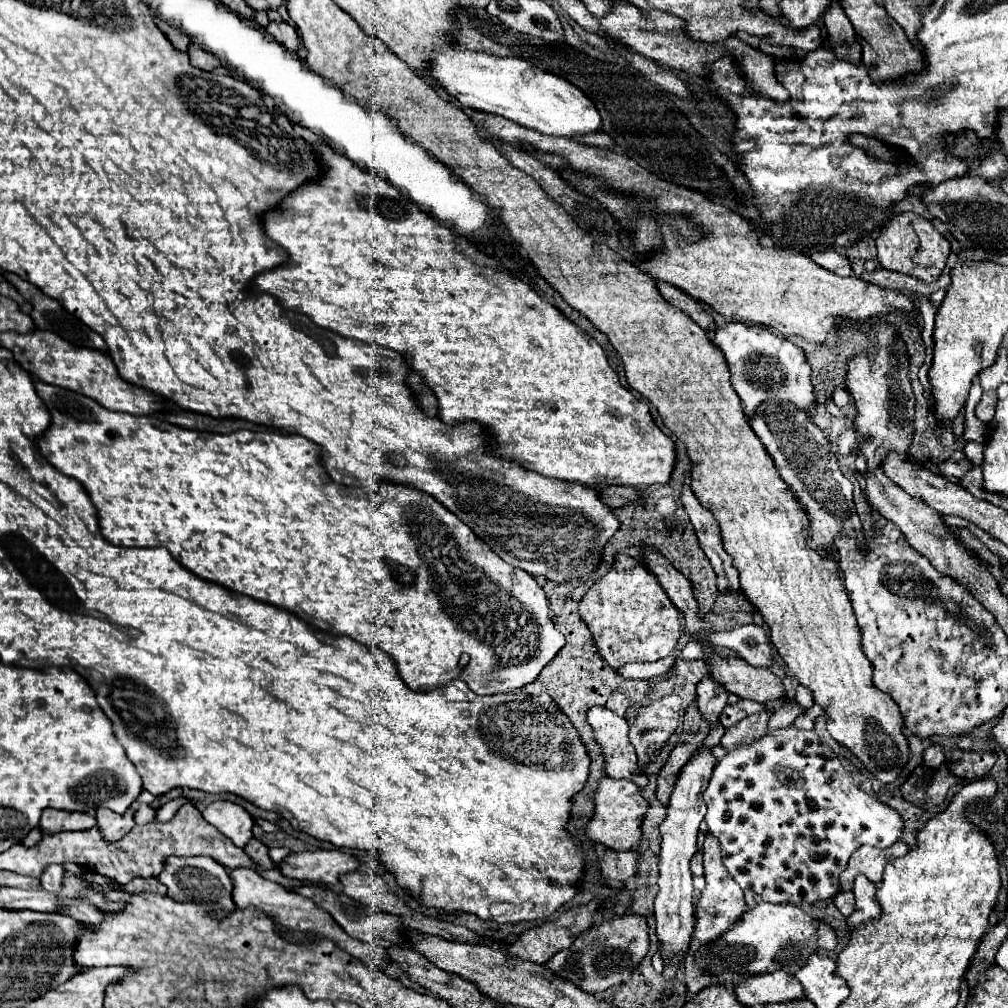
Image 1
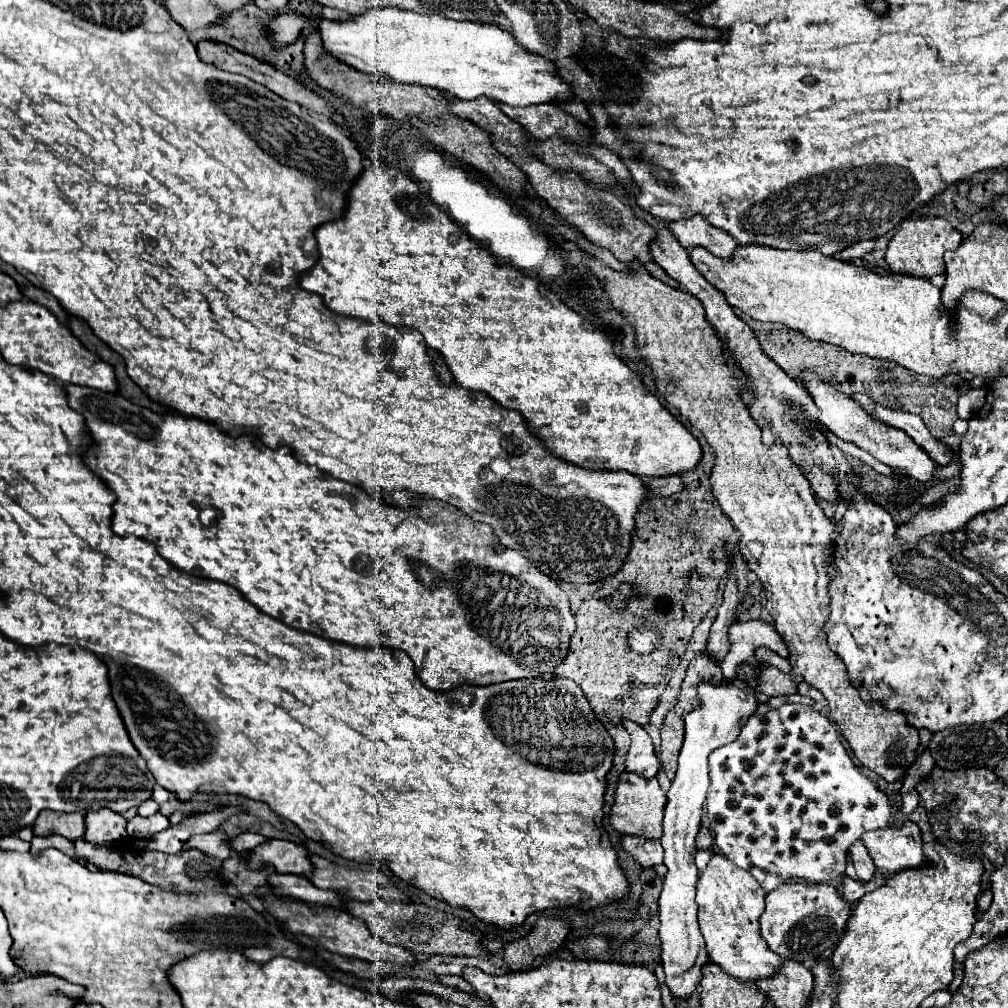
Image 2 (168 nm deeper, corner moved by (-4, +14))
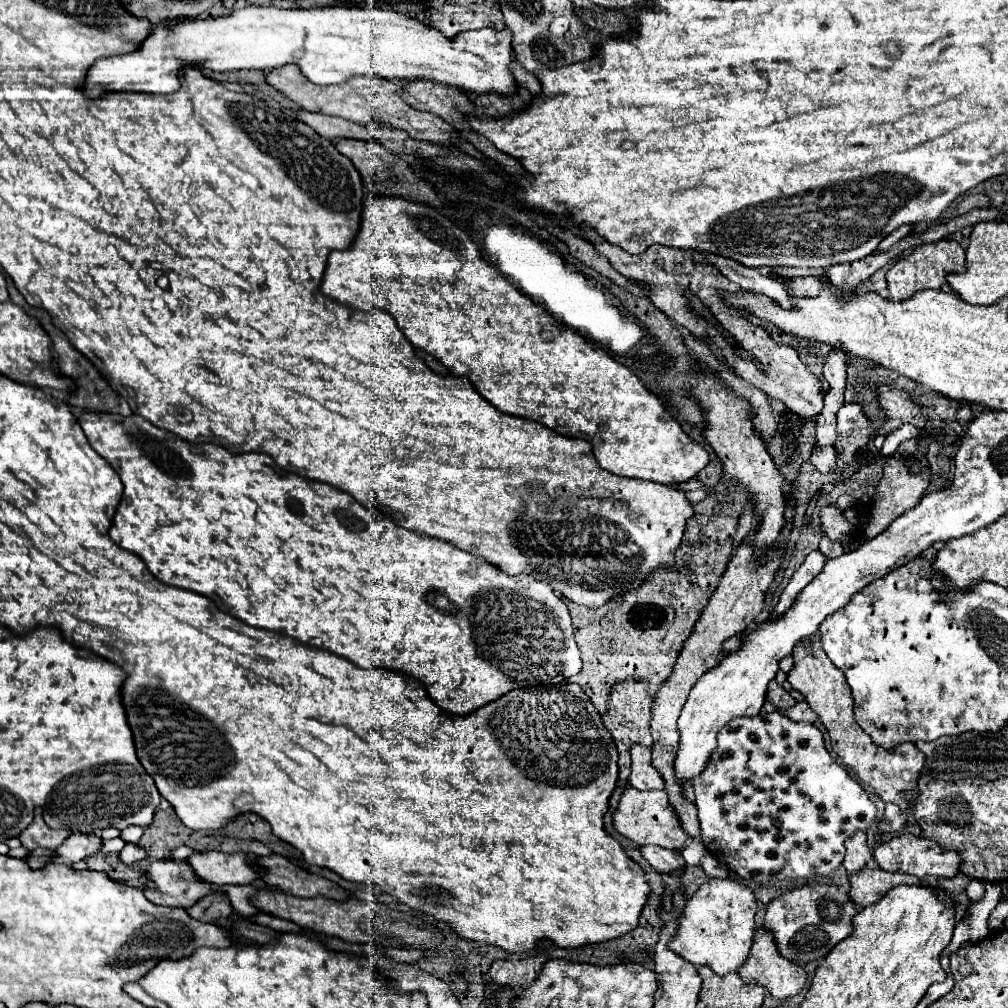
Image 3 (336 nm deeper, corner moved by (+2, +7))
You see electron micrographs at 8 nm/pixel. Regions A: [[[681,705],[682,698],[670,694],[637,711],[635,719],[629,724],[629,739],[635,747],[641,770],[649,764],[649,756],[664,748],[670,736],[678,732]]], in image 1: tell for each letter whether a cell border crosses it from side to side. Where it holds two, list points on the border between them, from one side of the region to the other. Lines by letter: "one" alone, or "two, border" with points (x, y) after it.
A: one

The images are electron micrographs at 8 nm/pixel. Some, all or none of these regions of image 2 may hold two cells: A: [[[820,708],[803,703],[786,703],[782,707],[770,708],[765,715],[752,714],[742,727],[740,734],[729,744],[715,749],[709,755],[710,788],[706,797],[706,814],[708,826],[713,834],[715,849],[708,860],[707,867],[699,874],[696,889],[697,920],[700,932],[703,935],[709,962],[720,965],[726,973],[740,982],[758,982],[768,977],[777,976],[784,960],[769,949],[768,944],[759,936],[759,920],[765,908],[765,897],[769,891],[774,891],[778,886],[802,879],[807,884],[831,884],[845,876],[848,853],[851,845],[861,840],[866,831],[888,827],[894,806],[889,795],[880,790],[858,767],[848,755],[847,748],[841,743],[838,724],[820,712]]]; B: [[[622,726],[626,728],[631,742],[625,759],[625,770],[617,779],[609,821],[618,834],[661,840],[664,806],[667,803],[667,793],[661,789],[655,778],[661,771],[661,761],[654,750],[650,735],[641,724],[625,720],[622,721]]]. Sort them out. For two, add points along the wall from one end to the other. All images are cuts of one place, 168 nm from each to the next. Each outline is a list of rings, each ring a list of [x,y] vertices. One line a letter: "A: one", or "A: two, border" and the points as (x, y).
A: two, border (715, 849), (718, 849), (737, 866), (743, 868), (766, 893)
B: two, border (625, 770), (635, 772), (645, 778), (654, 778)

